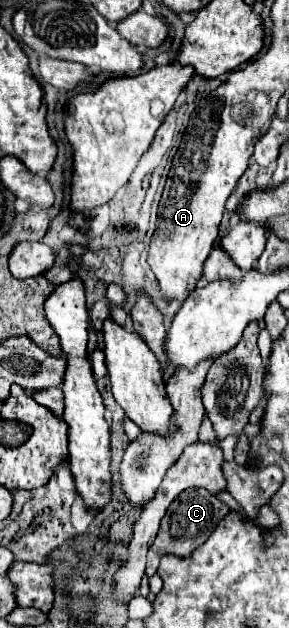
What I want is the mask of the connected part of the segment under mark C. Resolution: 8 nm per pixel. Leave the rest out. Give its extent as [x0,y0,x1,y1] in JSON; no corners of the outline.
[147,488,229,576]

